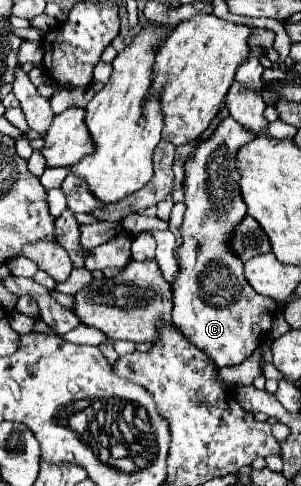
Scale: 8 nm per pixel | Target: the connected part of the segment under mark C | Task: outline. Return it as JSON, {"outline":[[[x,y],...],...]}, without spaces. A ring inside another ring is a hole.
{"outline":[[[226,117],[208,139],[196,145],[184,163],[184,203],[188,209],[180,227],[184,239],[178,249],[182,269],[172,289],[172,323],[194,347],[204,351],[218,369],[246,361],[266,339],[276,313],[276,301],[256,293],[244,279],[242,261],[226,251],[232,229],[246,215],[238,187],[236,151],[254,137],[252,131],[240,127],[232,117]]]}

